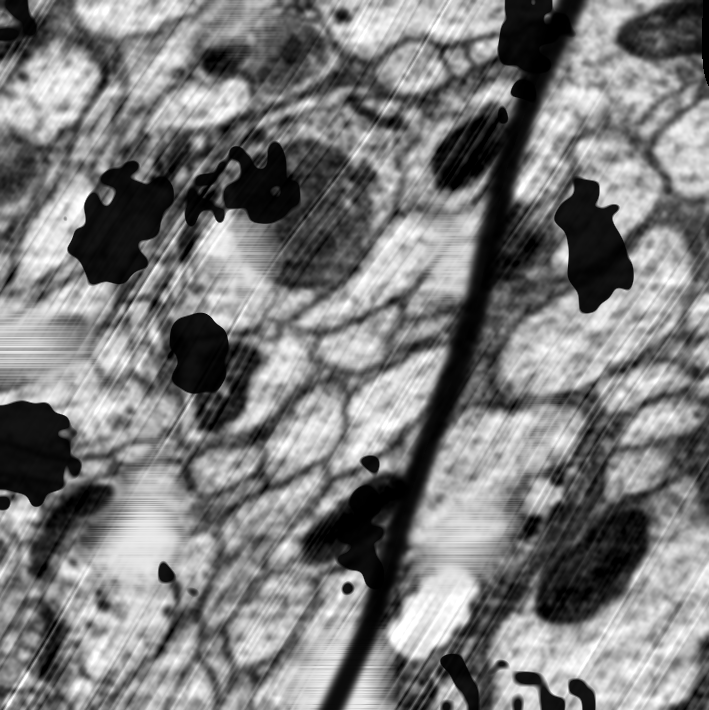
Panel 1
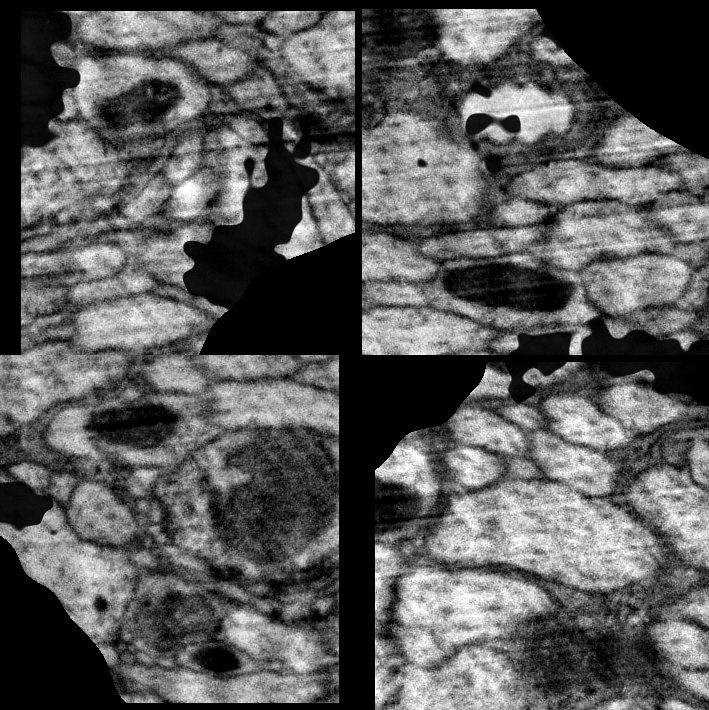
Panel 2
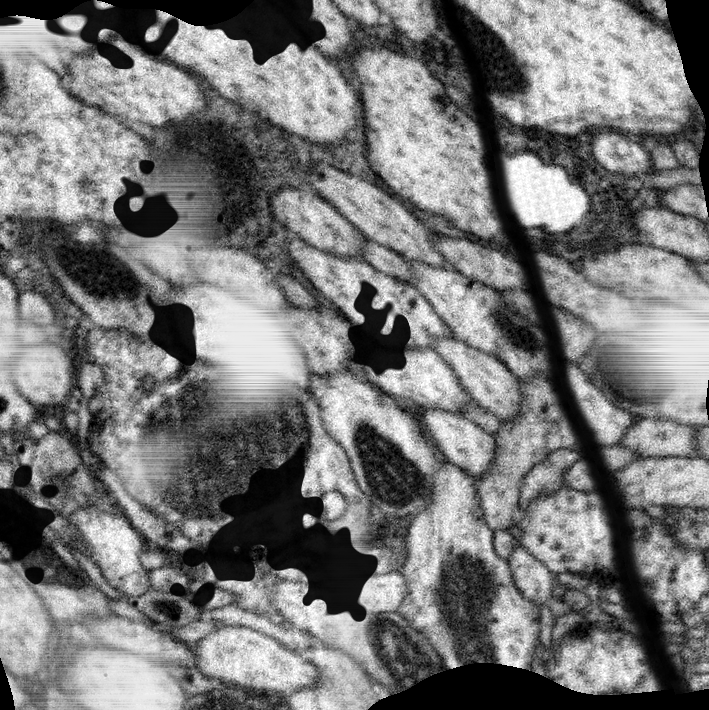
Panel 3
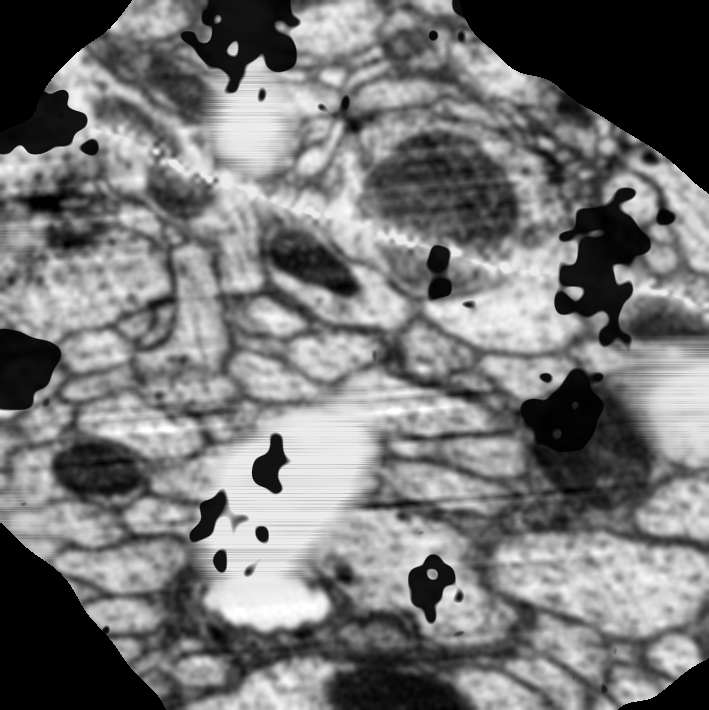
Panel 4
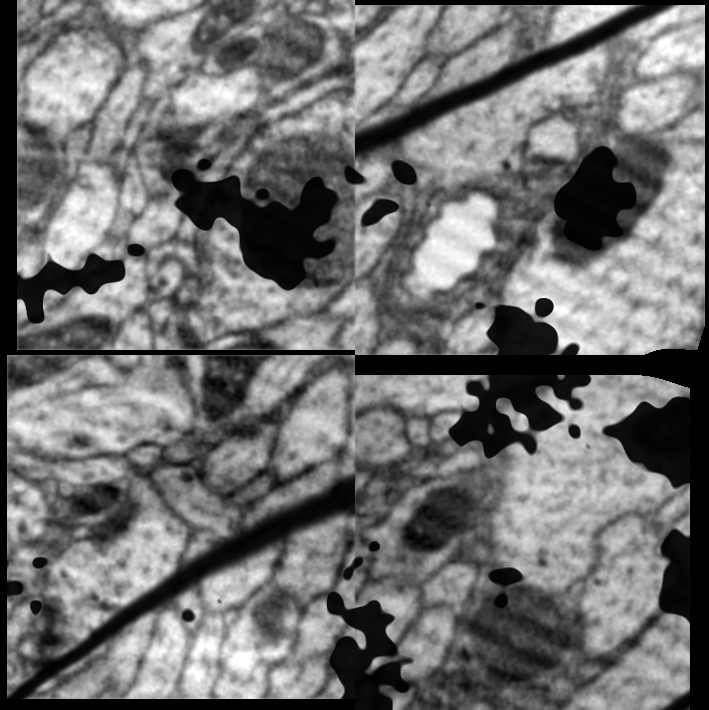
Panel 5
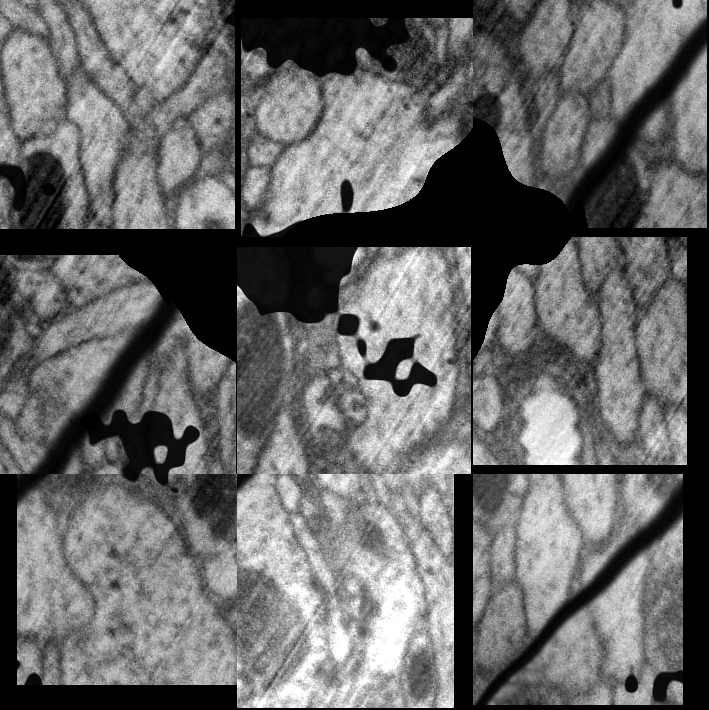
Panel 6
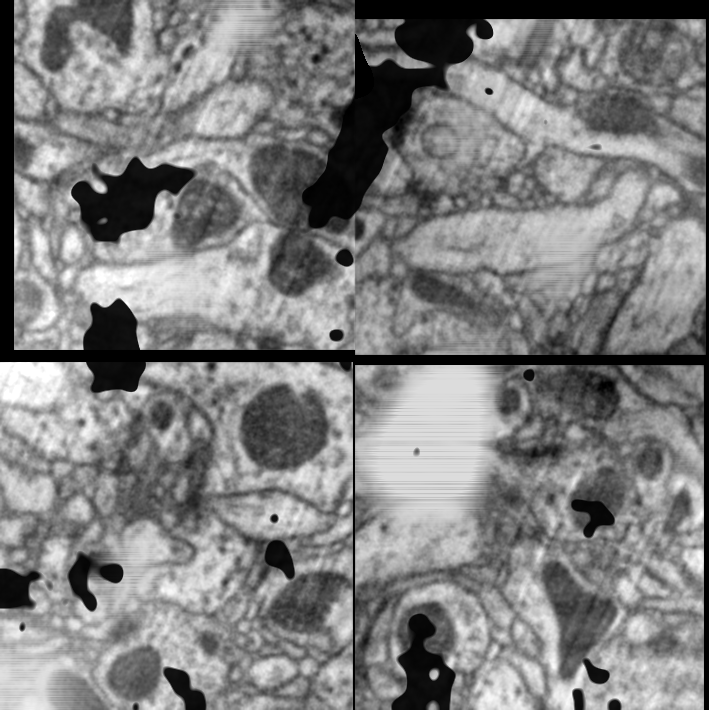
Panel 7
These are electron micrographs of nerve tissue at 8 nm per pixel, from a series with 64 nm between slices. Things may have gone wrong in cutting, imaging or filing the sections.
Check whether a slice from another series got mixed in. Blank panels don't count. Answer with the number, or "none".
7

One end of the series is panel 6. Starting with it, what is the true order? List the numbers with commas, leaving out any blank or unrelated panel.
6, 2, 1, 5, 3, 4

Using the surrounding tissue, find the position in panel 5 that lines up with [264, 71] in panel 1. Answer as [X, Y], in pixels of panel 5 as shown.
[264, 68]

